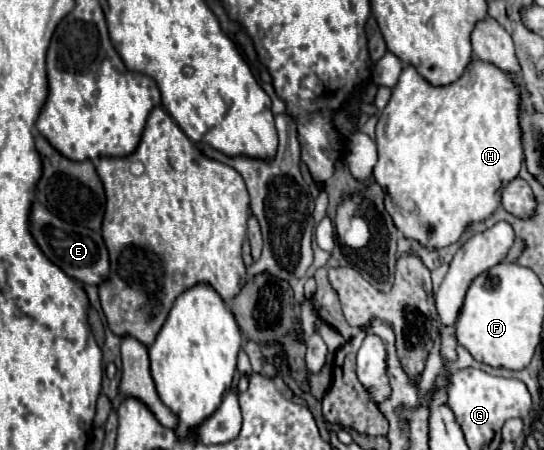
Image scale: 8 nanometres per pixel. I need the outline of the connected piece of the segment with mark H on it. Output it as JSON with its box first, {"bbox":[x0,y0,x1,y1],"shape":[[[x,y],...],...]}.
{"bbox":[373,57,523,247],"shape":[[[471,57],[463,75],[443,87],[431,85],[413,65],[405,65],[397,85],[393,87],[387,107],[377,121],[377,153],[379,161],[373,169],[375,181],[387,193],[385,207],[397,229],[427,247],[445,247],[455,243],[467,225],[485,221],[501,203],[499,195],[523,163],[521,125],[519,125],[521,89],[509,73]]]}

